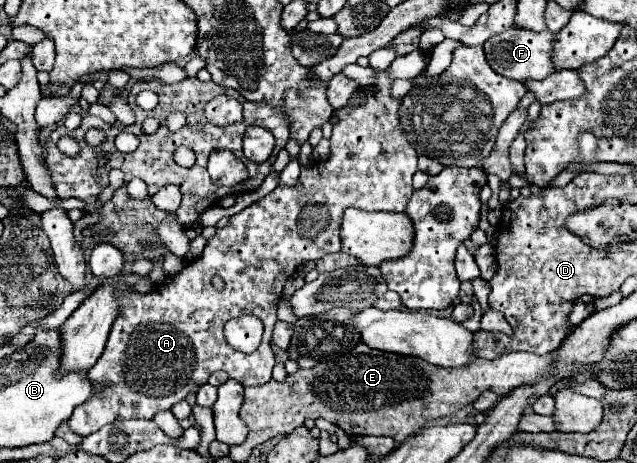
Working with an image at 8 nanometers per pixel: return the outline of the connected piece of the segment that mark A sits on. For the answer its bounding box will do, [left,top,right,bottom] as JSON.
[67,69,417,437]

